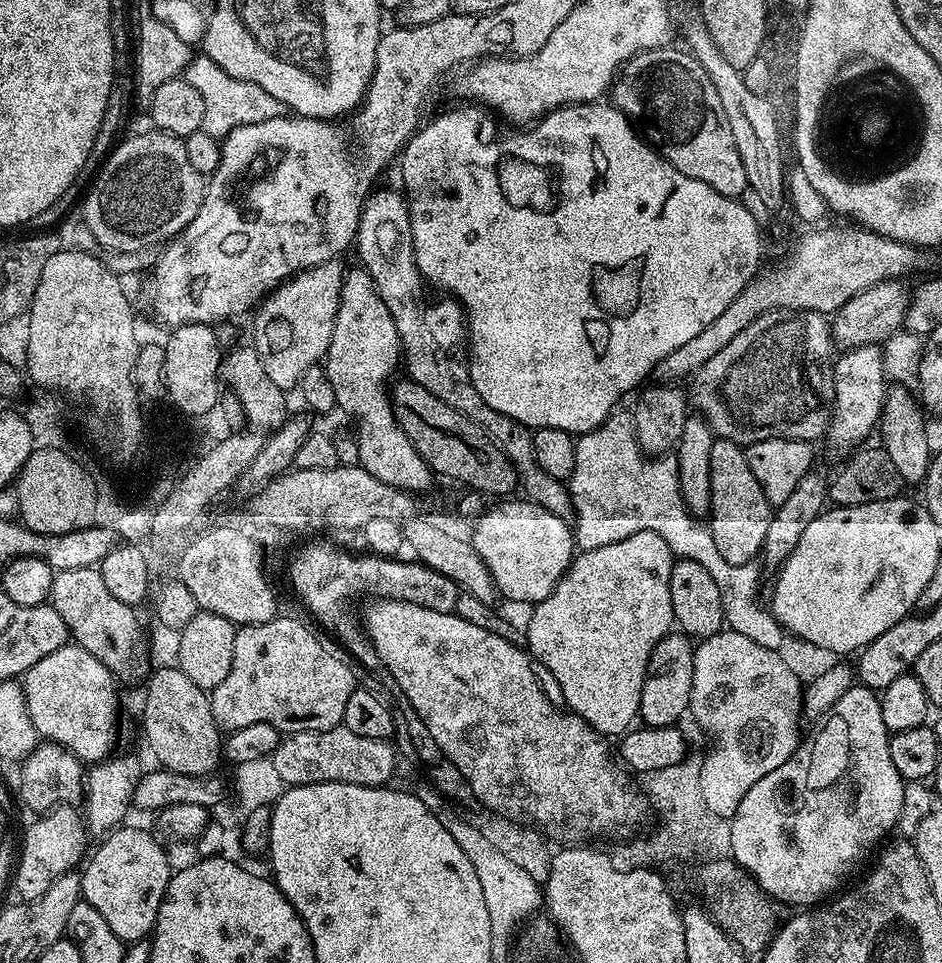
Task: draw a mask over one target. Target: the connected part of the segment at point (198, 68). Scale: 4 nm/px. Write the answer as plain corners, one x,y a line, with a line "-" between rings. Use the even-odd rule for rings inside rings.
195,55
185,68
184,78
202,94
205,103
201,131
216,139
222,140
238,126
254,125
257,122
266,122
271,118
287,115
288,109
278,98
274,98
256,83
226,74
209,56

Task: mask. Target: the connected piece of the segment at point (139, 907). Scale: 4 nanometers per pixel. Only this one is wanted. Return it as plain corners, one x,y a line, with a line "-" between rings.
120,826
109,831
101,839
105,840
93,852
91,849
80,872
80,890
82,899
90,902
90,906
94,906
98,914
102,914
102,919
109,924
110,930
114,930
114,934
118,934
118,938
126,942
135,942
151,937
156,926
160,904
164,900
174,869
168,863
165,845
160,845
161,841
155,835
152,837
144,828
124,827

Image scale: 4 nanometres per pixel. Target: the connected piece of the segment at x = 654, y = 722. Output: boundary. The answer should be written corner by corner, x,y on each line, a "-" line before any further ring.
673,630
667,636
663,636
654,646
654,650
648,659
648,673
642,686
642,698
640,699
639,719
649,728
671,728
677,723
680,715
689,711
691,702
691,686
694,679
694,644
689,637
679,630

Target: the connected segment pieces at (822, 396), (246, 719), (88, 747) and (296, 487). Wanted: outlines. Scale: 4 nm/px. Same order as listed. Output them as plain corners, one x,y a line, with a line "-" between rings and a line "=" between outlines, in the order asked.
781,308
774,312
762,314
754,322
750,322
750,326
746,326
746,330
742,330
742,334
738,334
738,338
732,339
727,346
718,350
718,354
714,354
714,358
710,358
710,362
706,362
706,366
702,366
694,379
691,381
692,392
690,388
690,400
694,405
695,411
703,415
705,422
709,424
713,432
721,440
733,440
735,444
747,446
754,442
762,442
763,440
806,440
816,442
816,439
823,437
828,430
828,420
832,416
832,399
836,391
834,390
834,374
832,366
834,363
834,341
832,339
832,326
829,317
823,312
811,312
810,310
790,310
789,308
=
284,614
261,624
246,624
236,629
234,663
230,674
217,687
211,689
212,713
221,729
233,732
254,722
266,722
281,734
306,730
330,730
343,721
346,702
358,687
352,668
332,648
327,648
300,620
291,620
=
74,642
64,644
58,650
46,654
42,662
34,662
30,670
22,677
26,706
30,710
30,718
34,722
37,733
45,741
61,744
70,750
81,762
99,762
113,755
112,743
116,740
116,684
112,671
94,654
82,650
=
337,466
330,470
296,468
272,479
257,496
251,497
250,508
268,522
290,533
308,532
311,528
363,529
370,518
411,520
417,515
413,493
390,486
359,466

